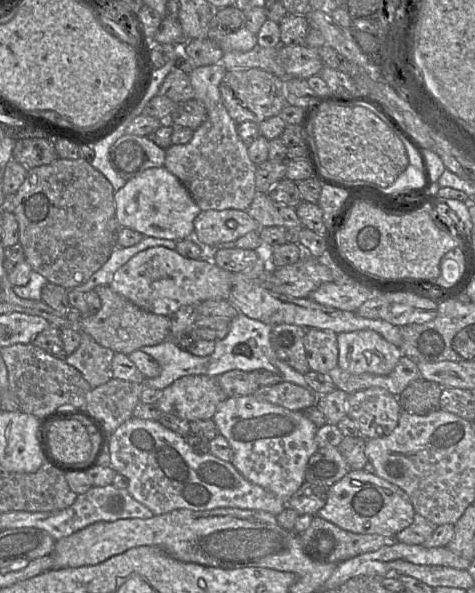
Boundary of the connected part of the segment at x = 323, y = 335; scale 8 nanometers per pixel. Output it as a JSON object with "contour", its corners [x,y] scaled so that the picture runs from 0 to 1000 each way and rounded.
{"contour":[[[644,555],[640,583],[653,624],[688,631],[712,617],[709,563],[701,558]]]}

